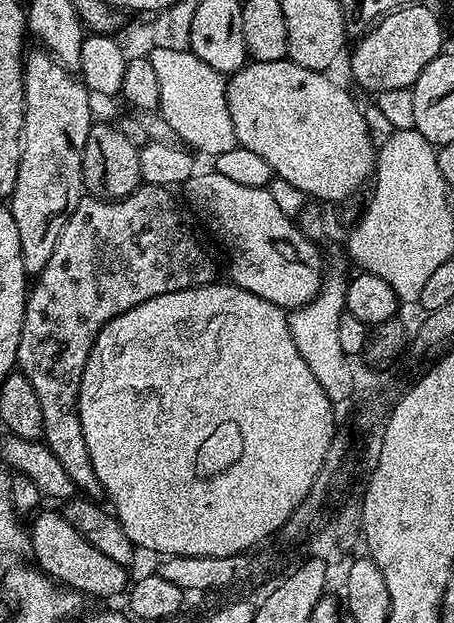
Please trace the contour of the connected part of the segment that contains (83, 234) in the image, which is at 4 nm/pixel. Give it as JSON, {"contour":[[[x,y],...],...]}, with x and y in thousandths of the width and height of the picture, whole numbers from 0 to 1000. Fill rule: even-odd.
{"contour":[[[313,297],[269,319],[209,319],[183,316],[156,342],[139,374],[130,374],[130,393],[112,406],[112,419],[79,443],[75,457],[55,483],[51,528],[42,541],[35,587],[44,600],[68,612],[77,637],[86,637],[86,657],[95,657],[95,709],[130,734],[139,753],[156,766],[163,783],[181,796],[207,804],[225,799],[218,766],[200,746],[200,727],[192,727],[192,706],[183,703],[183,682],[174,676],[174,618],[183,612],[183,592],[196,578],[200,560],[236,515],[315,490],[333,477],[359,470],[385,470],[423,461],[449,461],[471,453],[469,422],[443,390],[416,372],[399,353],[399,339],[381,321],[383,308],[361,300]]]}

